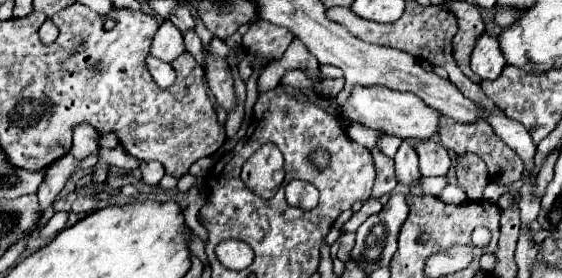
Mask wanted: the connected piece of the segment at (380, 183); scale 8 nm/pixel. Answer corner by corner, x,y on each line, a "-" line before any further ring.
373,148
373,158
375,158
375,166
377,166
377,178
375,178
375,186
371,190
371,198
379,200
383,194
391,194
391,190
397,186
397,182
395,182
393,160
387,158
385,154
381,154
377,148

